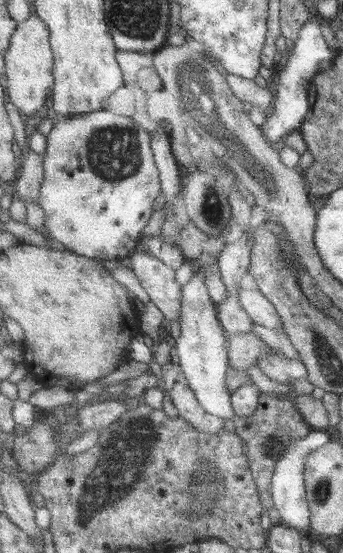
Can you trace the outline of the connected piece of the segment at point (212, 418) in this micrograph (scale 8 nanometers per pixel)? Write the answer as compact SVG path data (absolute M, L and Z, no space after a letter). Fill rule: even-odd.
M169 362L161 366L166 391L178 409L180 417L193 422L199 430L217 435L224 429L225 419L210 413L198 399L197 393L190 385L183 367Z

